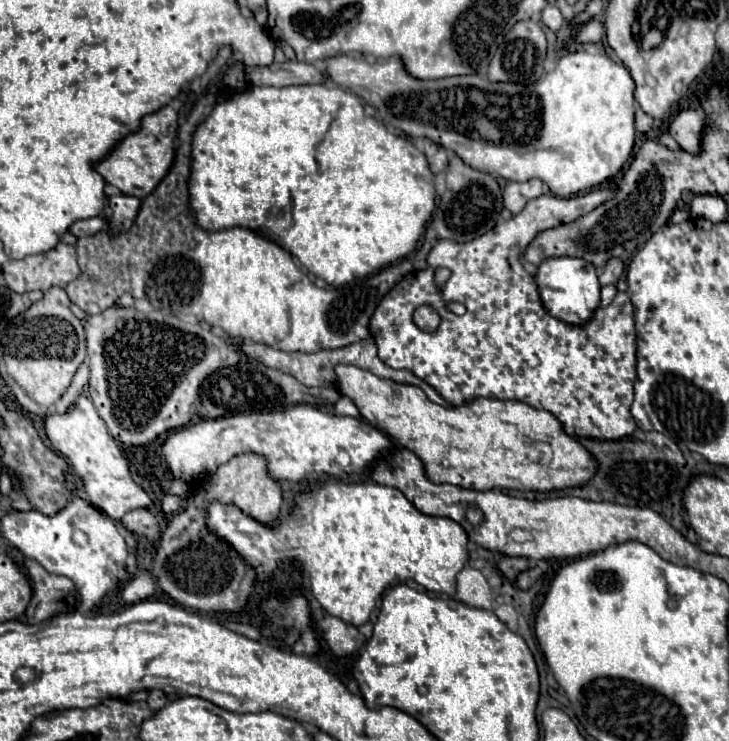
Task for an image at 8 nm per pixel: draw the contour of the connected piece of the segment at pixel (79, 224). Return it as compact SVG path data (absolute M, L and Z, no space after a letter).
M92 217L92 219L80 219L80 221L76 221L68 231L70 231L72 235L80 237L80 235L94 235L94 233L98 233L102 227L104 227L104 219Z

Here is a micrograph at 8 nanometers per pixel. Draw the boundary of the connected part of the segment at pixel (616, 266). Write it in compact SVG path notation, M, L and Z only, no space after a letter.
M610 259L610 261L606 263L602 275L600 275L600 283L602 283L602 285L610 285L610 283L616 285L616 281L618 281L620 275L622 275L622 271L624 271L624 263L622 263L620 259Z

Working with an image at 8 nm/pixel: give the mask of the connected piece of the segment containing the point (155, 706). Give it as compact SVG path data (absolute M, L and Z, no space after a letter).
M158 689L148 691L148 705L152 707L152 711L162 709L162 707L166 705L166 701L168 701L168 697L166 697L162 691L158 691Z

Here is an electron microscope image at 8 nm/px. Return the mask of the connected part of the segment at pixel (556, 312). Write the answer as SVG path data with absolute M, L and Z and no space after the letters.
M552 257L540 263L536 273L536 283L540 289L540 299L550 315L570 323L582 325L590 319L594 309L600 303L600 283L592 263L576 257Z

